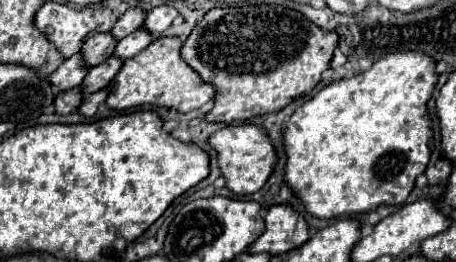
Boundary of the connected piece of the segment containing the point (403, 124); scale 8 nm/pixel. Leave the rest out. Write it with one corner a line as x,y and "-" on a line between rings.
405,51
375,61
365,73
325,85
317,95
295,109
283,127
283,147
287,157
285,183
309,215
317,219
355,217
359,213
375,211
379,205
393,207
393,203
405,203
415,179
429,163
429,139
433,133
425,113
435,83
437,75
433,59
417,51

